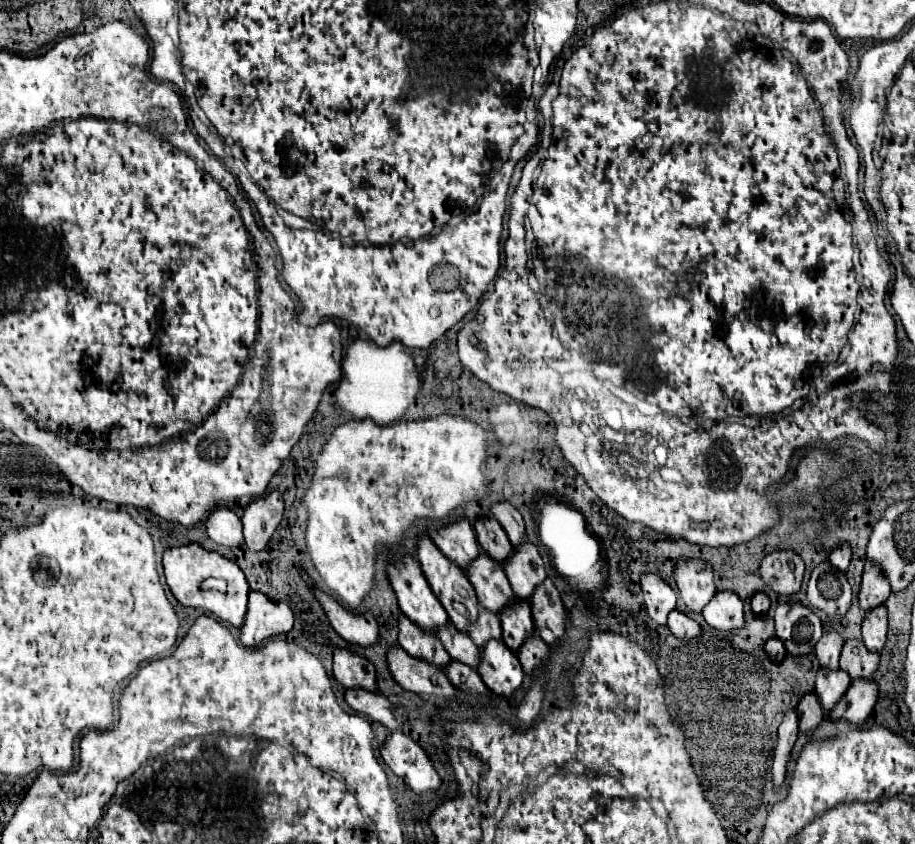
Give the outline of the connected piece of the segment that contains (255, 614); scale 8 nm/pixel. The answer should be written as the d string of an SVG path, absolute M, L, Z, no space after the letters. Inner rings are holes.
M251 590L247 616L241 626L241 642L259 646L265 638L285 634L293 628L293 612L285 602L269 600L265 594Z

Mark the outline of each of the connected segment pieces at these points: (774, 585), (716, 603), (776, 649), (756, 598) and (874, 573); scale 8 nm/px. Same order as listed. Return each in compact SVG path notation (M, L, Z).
M791 550L771 552L761 562L763 582L777 594L785 594L785 596L799 592L803 582L803 572L805 572L805 564L801 556Z
M717 592L703 608L703 618L717 630L733 630L743 626L743 602L735 592Z
M773 636L773 638L769 638L769 640L765 642L765 652L771 656L771 660L777 660L777 662L781 662L781 660L785 658L785 646L783 646L781 638L779 638L779 636Z
M755 592L751 598L751 608L755 614L767 614L769 610L769 596L765 592Z
M867 560L865 568L863 568L861 590L859 590L861 608L871 610L871 608L883 604L889 594L891 594L891 586L889 586L889 580L887 580L885 572L881 568L877 568L877 564Z

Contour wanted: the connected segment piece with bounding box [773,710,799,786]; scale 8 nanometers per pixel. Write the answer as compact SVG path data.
M789 710L779 726L779 742L775 748L775 762L773 762L773 782L781 786L785 780L785 768L791 756L791 748L799 734L799 716L795 710Z

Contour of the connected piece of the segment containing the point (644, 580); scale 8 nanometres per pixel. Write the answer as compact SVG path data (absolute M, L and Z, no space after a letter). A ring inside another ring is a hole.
M643 574L639 584L649 616L657 624L667 624L667 614L675 608L675 598L677 598L673 588L657 574Z

